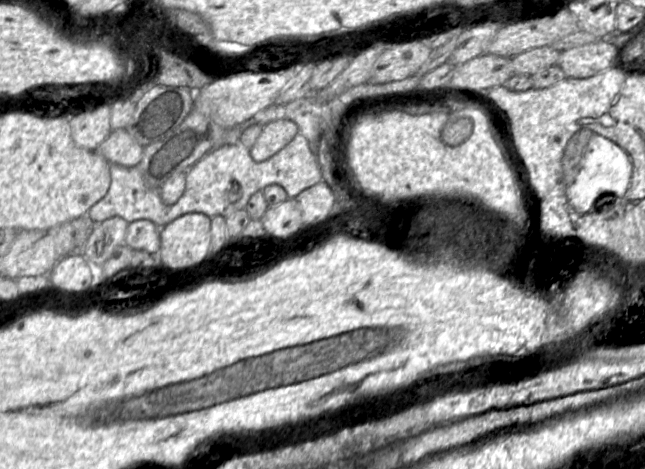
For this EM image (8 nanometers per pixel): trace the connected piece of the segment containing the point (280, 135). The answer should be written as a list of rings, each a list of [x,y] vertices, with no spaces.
[[[280,119],[264,126],[250,155],[256,162],[262,162],[283,149],[299,132],[297,124],[291,120]]]

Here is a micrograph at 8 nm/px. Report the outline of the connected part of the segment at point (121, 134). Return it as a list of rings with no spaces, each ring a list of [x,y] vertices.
[[[121,128],[112,131],[96,152],[110,164],[134,167],[140,163],[143,149],[144,147],[137,143],[125,128]]]

